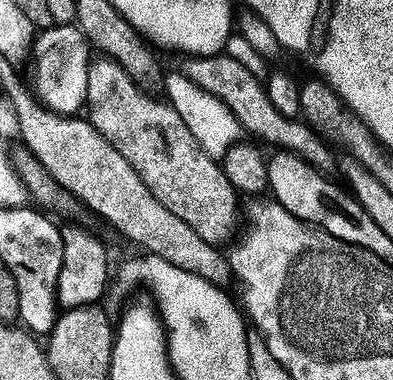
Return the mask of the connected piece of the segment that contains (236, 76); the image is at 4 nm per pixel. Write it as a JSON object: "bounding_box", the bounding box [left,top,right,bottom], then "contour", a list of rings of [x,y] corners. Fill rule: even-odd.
{"bounding_box":[180,54,336,174],"contour":[[[225,54],[192,56],[187,57],[184,62],[183,66],[180,66],[182,74],[205,92],[220,98],[220,102],[224,102],[224,106],[232,110],[232,114],[238,119],[238,124],[245,133],[251,137],[259,136],[254,137],[259,141],[267,140],[270,144],[278,144],[274,146],[279,149],[296,153],[300,159],[308,162],[319,172],[330,174],[333,173],[333,168],[335,171],[336,156],[334,160],[333,152],[326,146],[327,141],[305,120],[280,114],[280,110],[276,110],[276,106],[268,102],[266,86],[260,79],[259,73],[248,70],[248,66],[236,62],[236,58]]]}

